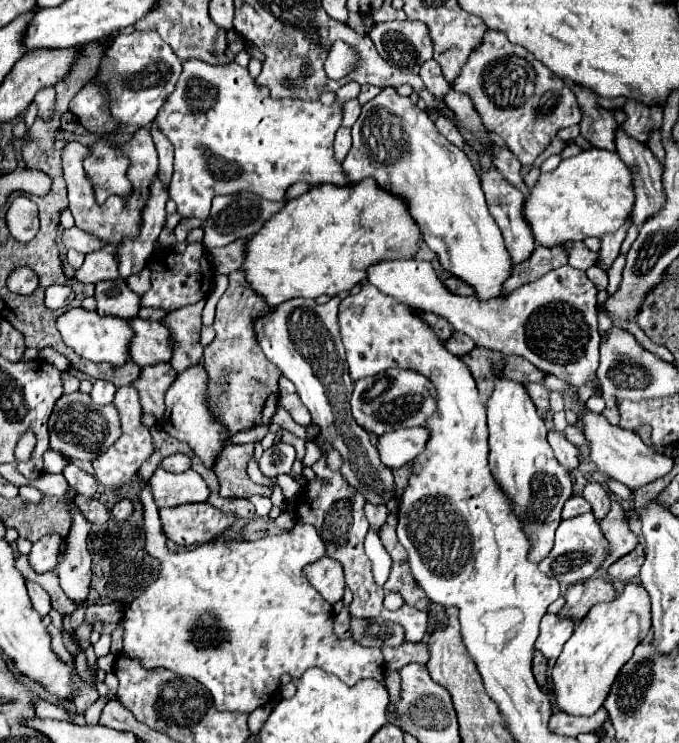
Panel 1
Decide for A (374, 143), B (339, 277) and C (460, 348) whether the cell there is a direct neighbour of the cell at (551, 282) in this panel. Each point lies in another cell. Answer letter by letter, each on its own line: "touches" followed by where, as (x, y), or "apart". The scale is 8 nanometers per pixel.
A: touches (487, 298)
B: touches (386, 260)
C: touches (467, 335)

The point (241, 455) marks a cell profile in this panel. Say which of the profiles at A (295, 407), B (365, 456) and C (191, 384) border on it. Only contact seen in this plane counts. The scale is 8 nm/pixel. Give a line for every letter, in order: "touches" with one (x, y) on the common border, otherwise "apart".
A: apart
B: apart
C: touches (218, 456)

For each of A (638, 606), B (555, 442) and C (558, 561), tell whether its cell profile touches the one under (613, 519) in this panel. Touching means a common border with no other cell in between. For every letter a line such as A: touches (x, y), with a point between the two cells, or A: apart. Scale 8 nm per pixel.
A: apart
B: apart
C: touches (607, 540)

